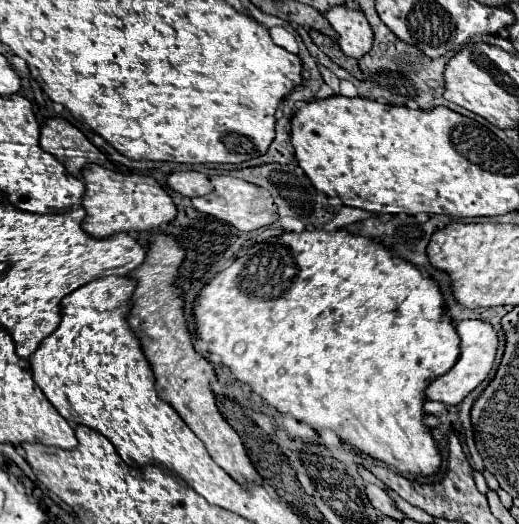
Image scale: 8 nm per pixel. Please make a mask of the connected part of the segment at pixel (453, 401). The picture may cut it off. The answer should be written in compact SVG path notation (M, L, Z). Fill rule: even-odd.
M462 320L462 322L458 322L456 330L462 340L462 354L460 354L458 362L454 364L454 370L450 370L442 378L438 378L438 382L432 382L430 388L426 390L428 400L438 400L438 402L444 402L450 406L458 406L472 390L476 390L488 378L494 358L496 358L496 350L498 350L498 334L488 322Z

